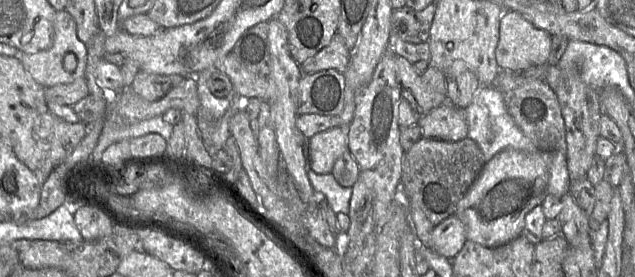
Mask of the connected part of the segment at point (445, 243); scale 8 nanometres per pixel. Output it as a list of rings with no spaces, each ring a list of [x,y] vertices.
[[[451,215],[436,225],[431,234],[432,250],[450,260],[457,255],[466,241],[465,225],[456,215]]]

